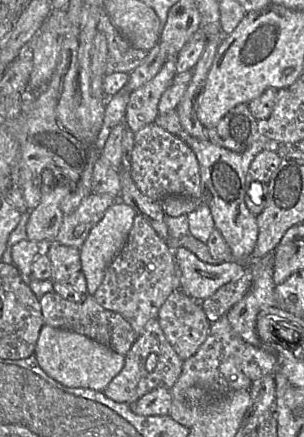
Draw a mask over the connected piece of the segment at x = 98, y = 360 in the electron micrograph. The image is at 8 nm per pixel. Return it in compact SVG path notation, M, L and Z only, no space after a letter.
M44 324L40 330L34 355L39 366L64 386L103 391L122 370L125 356L82 334Z

